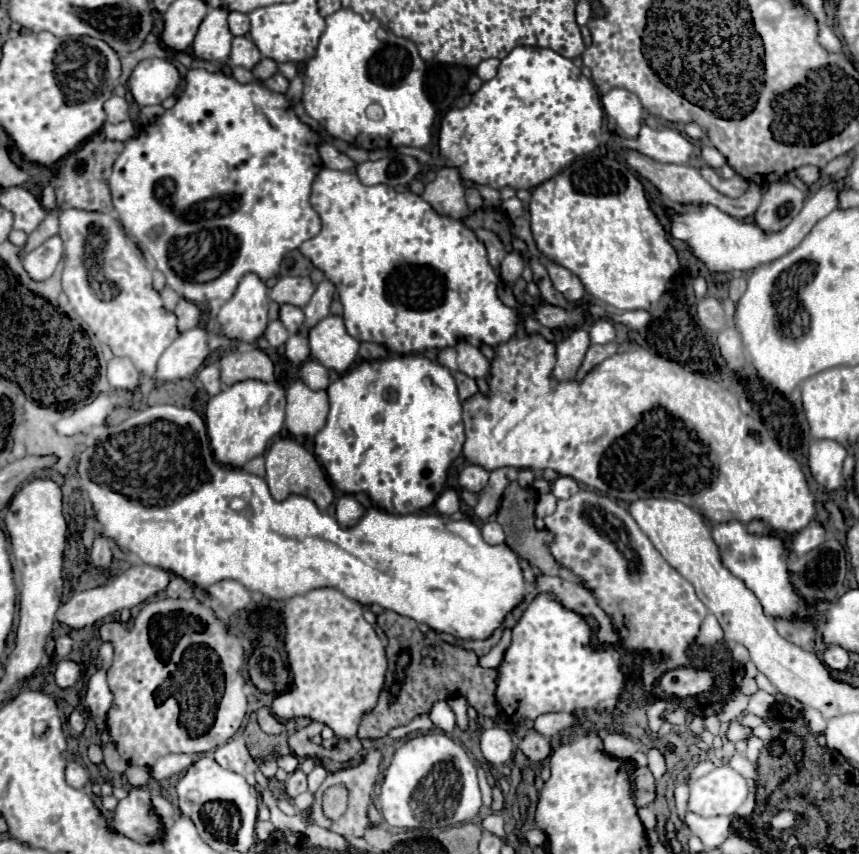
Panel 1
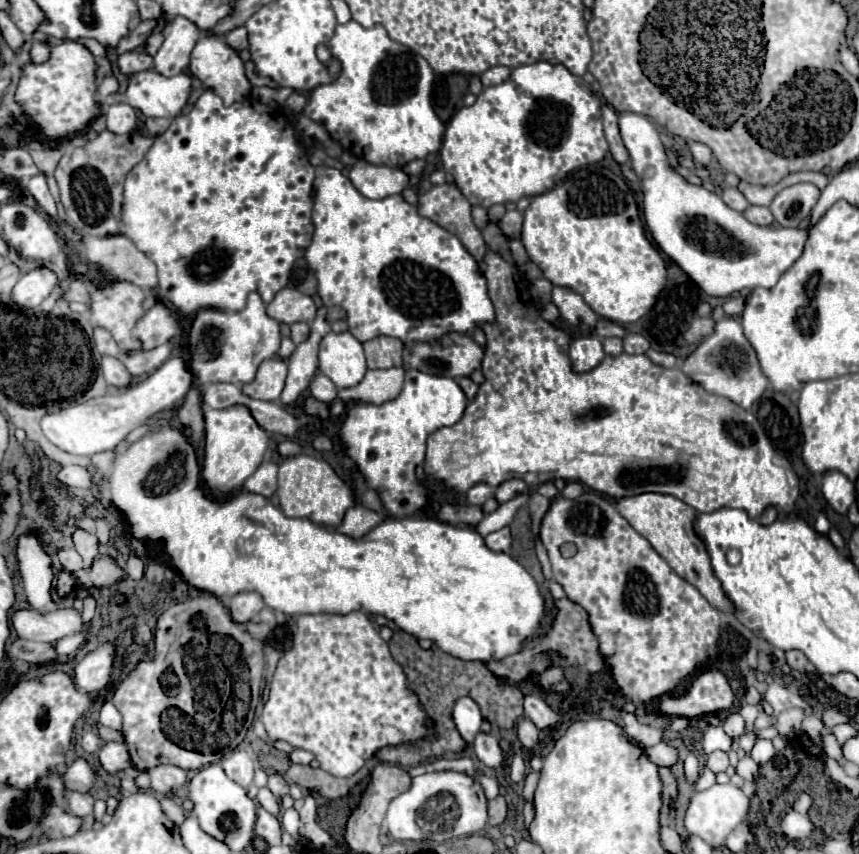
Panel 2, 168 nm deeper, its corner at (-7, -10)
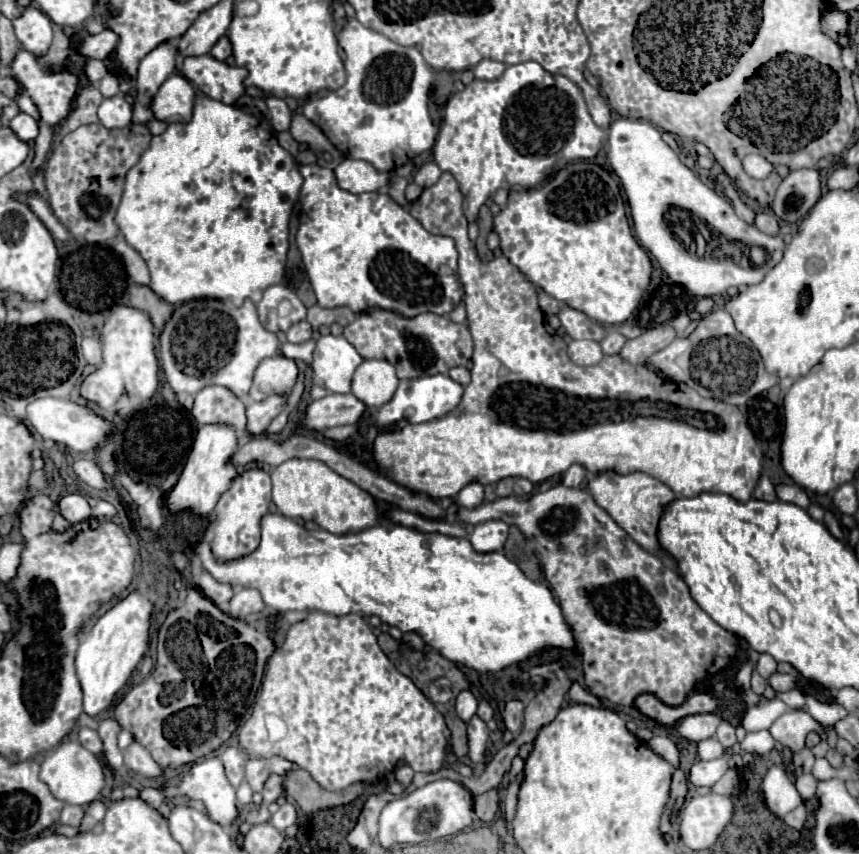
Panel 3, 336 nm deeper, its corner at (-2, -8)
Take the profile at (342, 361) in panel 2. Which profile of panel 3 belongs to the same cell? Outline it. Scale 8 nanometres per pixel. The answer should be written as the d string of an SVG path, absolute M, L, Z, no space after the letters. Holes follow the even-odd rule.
M320 336L314 350L312 372L328 392L350 392L354 370L362 364L362 356L344 336Z

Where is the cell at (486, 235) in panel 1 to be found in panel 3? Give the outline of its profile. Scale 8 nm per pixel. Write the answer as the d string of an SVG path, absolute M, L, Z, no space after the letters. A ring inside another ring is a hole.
M444 172L440 176L440 180L434 186L424 188L422 196L412 202L410 206L410 214L432 234L440 234L440 236L450 236L456 242L460 260L458 260L458 278L464 284L464 304L466 304L466 312L468 312L468 326L474 338L474 356L472 356L472 382L466 386L464 396L460 400L460 404L444 418L438 420L430 420L424 424L406 424L406 428L402 430L388 430L388 432L380 432L376 442L374 442L374 458L376 464L384 466L388 470L388 478L396 480L400 486L406 486L414 492L424 492L430 498L446 498L446 496L456 496L466 484L470 482L480 482L482 486L486 484L494 484L502 478L508 476L520 476L520 478L528 478L530 482L538 484L544 482L548 478L552 478L554 474L562 474L566 472L566 468L570 468L570 464L582 464L582 468L586 468L592 476L598 476L602 472L618 472L618 474L630 474L630 472L644 472L650 474L654 478L658 478L660 482L664 482L666 486L670 486L670 490L674 490L676 494L680 494L682 498L694 498L702 492L720 492L720 494L728 494L734 500L746 504L752 498L754 488L760 482L760 476L764 472L764 452L760 450L760 446L756 444L756 438L748 426L748 418L732 404L714 400L714 398L700 398L694 390L690 390L690 396L672 380L660 378L656 372L650 372L646 366L634 366L626 360L622 360L622 356L604 356L602 362L598 362L596 366L578 366L574 364L568 354L566 354L566 342L556 334L556 330L548 332L548 322L544 322L544 312L538 306L538 298L536 298L536 288L526 280L526 276L522 276L522 272L518 272L518 268L514 268L514 264L510 264L510 260L506 260L504 256L494 258L492 262L482 262L468 238L468 220L464 216L462 210L462 194L458 190L458 184L454 180L452 174Z

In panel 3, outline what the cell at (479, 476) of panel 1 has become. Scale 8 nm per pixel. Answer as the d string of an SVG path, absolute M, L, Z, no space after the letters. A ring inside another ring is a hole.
M472 482L472 484L464 486L464 488L458 492L456 502L458 502L460 506L464 506L464 508L474 508L474 506L482 504L482 502L484 502L484 488L482 488L482 484Z

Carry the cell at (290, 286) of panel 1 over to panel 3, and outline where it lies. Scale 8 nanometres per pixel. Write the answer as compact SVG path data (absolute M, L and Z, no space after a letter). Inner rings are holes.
M276 284L264 292L264 298L258 302L258 316L266 330L286 332L292 324L306 318L306 306L300 302L294 290L288 286Z

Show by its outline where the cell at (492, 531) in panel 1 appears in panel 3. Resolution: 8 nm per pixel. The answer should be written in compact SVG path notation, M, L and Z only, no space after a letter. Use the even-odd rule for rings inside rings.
M488 520L476 524L470 534L470 542L476 552L500 552L508 538L508 524L502 520Z

